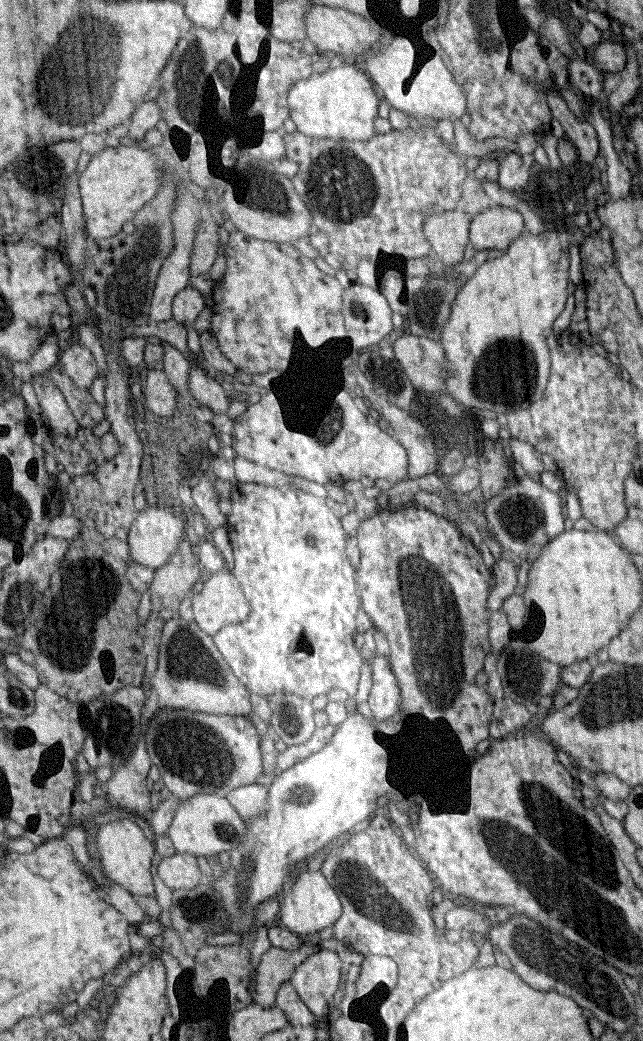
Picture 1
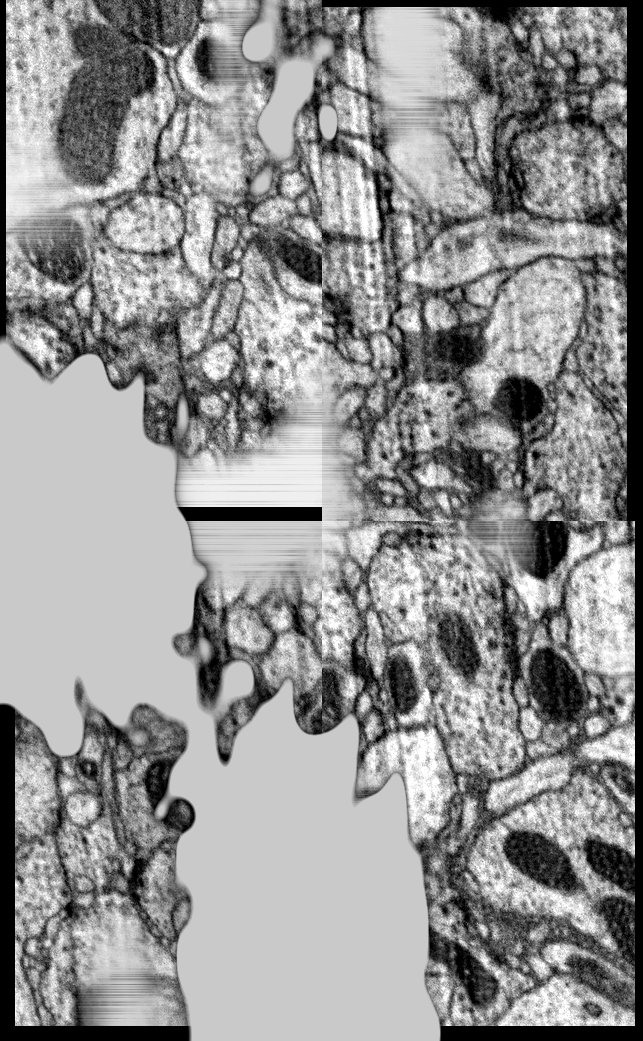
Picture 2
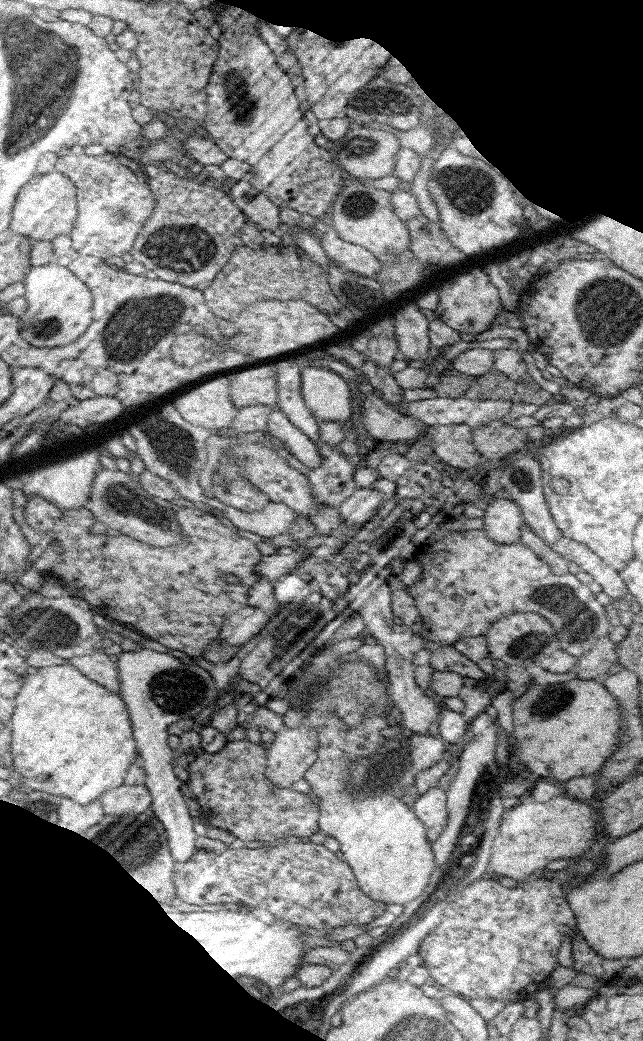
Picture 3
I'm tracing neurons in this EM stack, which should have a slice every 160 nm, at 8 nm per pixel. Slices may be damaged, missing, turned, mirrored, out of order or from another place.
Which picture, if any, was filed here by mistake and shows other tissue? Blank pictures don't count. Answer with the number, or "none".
none

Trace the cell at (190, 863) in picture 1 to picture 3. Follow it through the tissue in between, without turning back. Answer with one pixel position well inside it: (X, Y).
(10, 263)

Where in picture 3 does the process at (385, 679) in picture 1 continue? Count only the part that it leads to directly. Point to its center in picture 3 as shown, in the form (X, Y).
(120, 503)

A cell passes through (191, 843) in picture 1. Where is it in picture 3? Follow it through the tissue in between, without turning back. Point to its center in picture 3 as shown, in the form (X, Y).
(59, 307)

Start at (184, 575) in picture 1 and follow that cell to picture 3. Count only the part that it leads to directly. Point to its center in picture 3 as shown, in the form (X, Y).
(257, 386)

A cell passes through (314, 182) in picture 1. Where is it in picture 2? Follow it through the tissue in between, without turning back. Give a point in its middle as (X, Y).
(362, 278)

